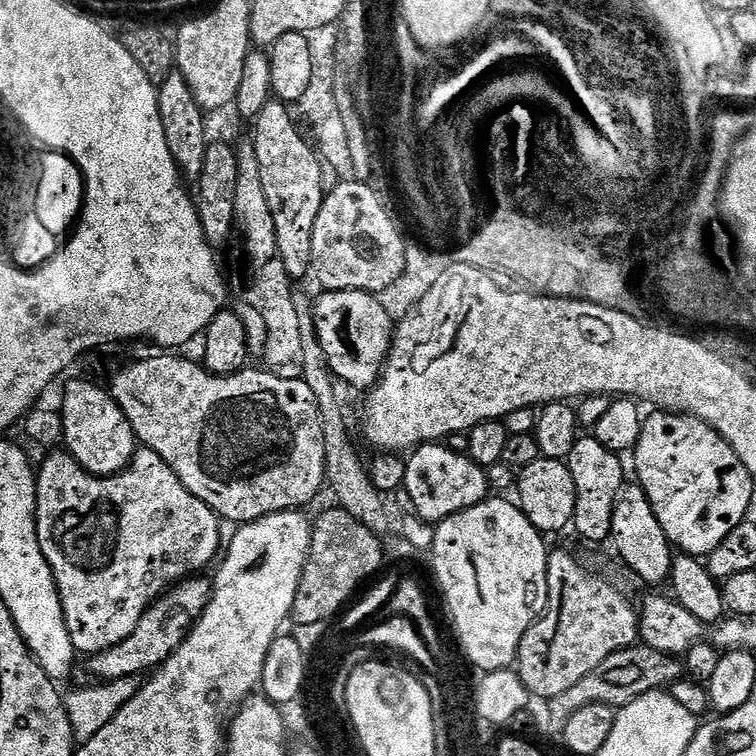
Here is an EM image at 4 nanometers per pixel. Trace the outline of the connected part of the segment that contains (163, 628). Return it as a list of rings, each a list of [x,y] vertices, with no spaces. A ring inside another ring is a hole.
[[[193,574],[175,584],[159,596],[157,600],[142,614],[138,626],[118,646],[110,646],[110,650],[89,655],[88,672],[100,682],[126,678],[128,675],[143,677],[160,667],[170,659],[182,646],[184,639],[192,632],[192,627],[200,621],[206,606],[212,597],[214,587],[211,579],[203,580],[203,575]]]

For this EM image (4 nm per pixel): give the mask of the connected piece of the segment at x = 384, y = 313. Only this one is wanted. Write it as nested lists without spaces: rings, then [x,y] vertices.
[[[332,290],[313,303],[313,320],[320,345],[328,355],[328,369],[337,381],[345,380],[352,388],[368,390],[379,380],[382,365],[392,349],[394,317],[386,310],[383,301],[375,294],[360,290]]]

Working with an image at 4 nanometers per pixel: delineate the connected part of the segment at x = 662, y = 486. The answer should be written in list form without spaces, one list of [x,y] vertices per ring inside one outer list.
[[[663,410],[657,411],[652,415],[656,416],[650,418],[648,416],[643,421],[640,440],[634,449],[634,456],[636,456],[635,479],[646,490],[646,498],[650,498],[650,506],[654,506],[654,514],[658,514],[658,522],[662,522],[662,530],[666,530],[666,538],[672,543],[673,549],[689,556],[706,558],[716,549],[718,542],[722,542],[722,538],[726,538],[726,534],[730,534],[730,530],[734,530],[734,526],[744,523],[746,517],[751,513],[748,511],[752,508],[752,484],[754,484],[754,477],[746,470],[746,466],[742,466],[738,454],[734,454],[732,447],[713,428],[705,426],[701,420],[693,420],[691,416],[669,414]]]

